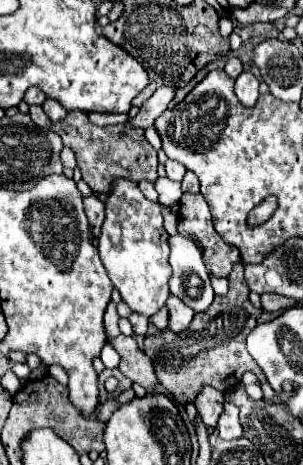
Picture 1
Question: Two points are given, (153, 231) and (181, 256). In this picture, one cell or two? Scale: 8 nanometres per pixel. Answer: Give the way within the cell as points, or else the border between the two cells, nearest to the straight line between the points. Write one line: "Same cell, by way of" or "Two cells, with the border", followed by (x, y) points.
Two cells, with the border (169, 237), (168, 243), (171, 249), (169, 262), (173, 269), (172, 276), (169, 280), (169, 290), (171, 294)

